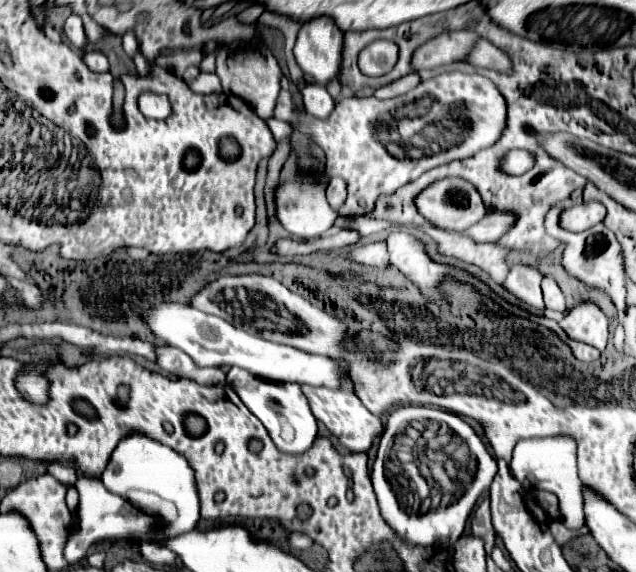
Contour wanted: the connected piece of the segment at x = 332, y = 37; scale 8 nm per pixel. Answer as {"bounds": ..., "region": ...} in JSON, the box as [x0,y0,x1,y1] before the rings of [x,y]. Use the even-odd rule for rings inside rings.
{"bounds":[293,16,343,86],"region":[[[319,16],[301,26],[293,52],[301,70],[311,74],[319,86],[325,86],[339,74],[341,46],[343,32],[339,26],[331,18]]]}

